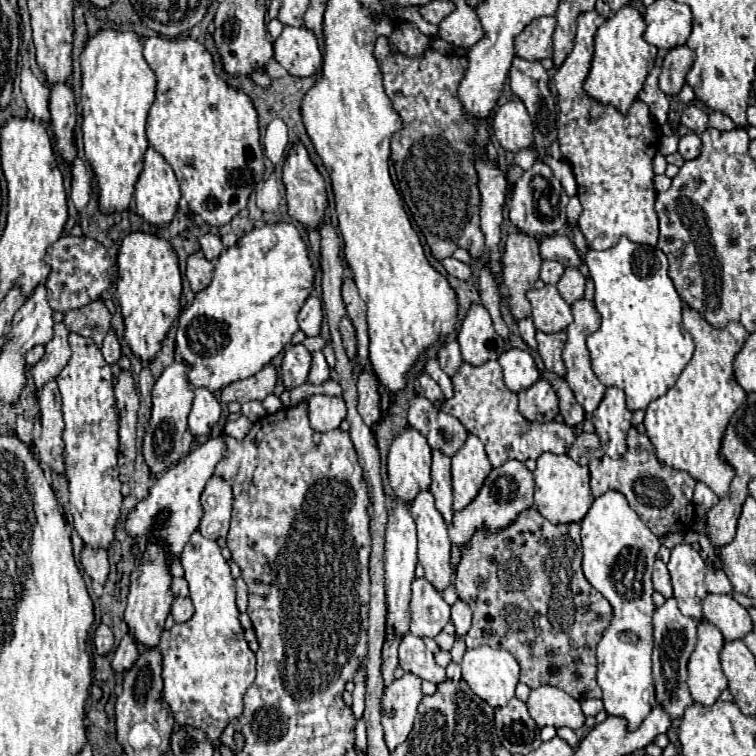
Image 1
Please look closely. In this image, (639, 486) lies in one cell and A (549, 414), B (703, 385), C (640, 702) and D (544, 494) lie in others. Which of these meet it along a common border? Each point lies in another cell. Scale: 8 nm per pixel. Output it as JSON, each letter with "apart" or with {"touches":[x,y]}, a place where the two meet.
{"A":"apart","B":{"touches":[664,463]},"C":{"touches":[631,509]},"D":{"touches":[588,472]}}

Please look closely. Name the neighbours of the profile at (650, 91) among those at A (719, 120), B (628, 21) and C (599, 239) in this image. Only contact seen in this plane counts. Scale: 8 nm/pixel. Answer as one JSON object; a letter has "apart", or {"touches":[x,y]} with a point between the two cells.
{"A":"apart","B":{"touches":[644,81]},"C":{"touches":[649,111]}}

